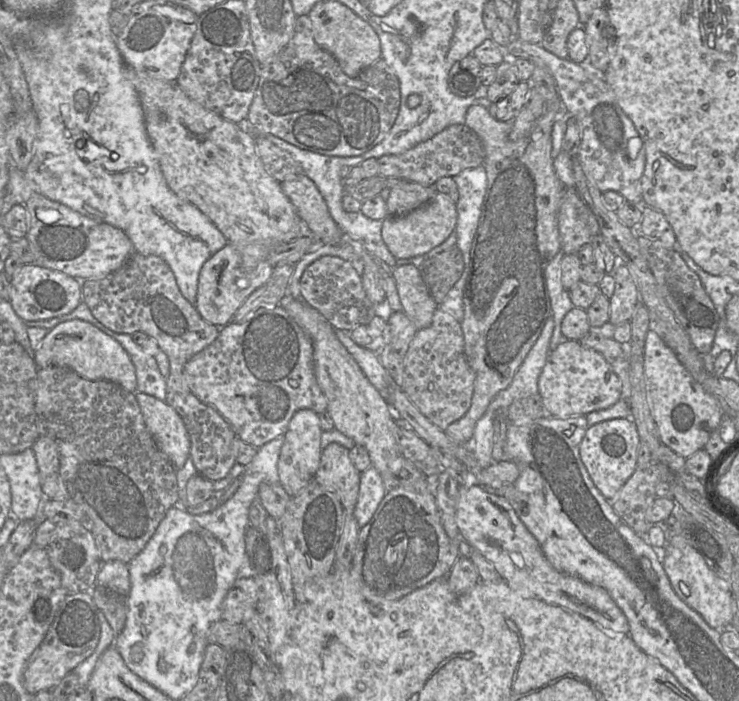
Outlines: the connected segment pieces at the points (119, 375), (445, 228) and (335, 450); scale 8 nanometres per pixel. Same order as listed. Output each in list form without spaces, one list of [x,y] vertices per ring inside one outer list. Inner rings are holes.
[[[70,320],[50,329],[33,358],[38,368],[61,366],[88,380],[107,380],[131,393],[137,392],[135,367],[128,353],[116,340],[82,320]]]
[[[437,192],[425,205],[401,217],[383,220],[382,239],[396,259],[408,259],[423,255],[445,241],[455,230],[456,204],[445,194]]]
[[[331,443],[321,453],[313,480],[339,496],[347,516],[353,514],[357,503],[360,474],[349,458],[349,450],[340,444]]]

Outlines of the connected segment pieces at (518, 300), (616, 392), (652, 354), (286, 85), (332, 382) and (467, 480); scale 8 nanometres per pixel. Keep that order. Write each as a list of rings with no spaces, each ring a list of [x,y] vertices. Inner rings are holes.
[[[480,105],[470,106],[466,113],[464,125],[473,130],[483,144],[487,188],[469,253],[468,274],[463,291],[464,316],[460,322],[464,336],[464,354],[475,374],[474,390],[466,414],[444,430],[446,436],[458,444],[465,445],[469,442],[476,423],[494,398],[510,385],[545,323],[552,316],[545,271],[561,250],[557,215],[566,189],[556,174],[552,157],[552,130],[559,115],[560,112],[555,110],[545,110],[534,122],[527,136],[511,141],[508,136],[512,120],[499,121],[491,116],[488,108]]]
[[[565,340],[550,351],[538,379],[538,394],[549,414],[557,418],[586,416],[591,412],[610,408],[621,398],[621,388],[621,380],[604,357],[592,349],[583,347],[575,340]]]
[[[651,329],[645,338],[643,355],[647,402],[660,442],[678,455],[688,458],[704,448],[720,423],[723,416],[721,405],[692,377],[673,350]]]
[[[308,15],[297,16],[289,43],[262,64],[260,81],[247,120],[260,135],[272,135],[302,150],[325,156],[360,156],[378,145],[393,127],[401,104],[400,85],[393,69],[380,58],[356,77],[348,76],[337,59],[314,40]]]
[[[287,293],[279,302],[295,321],[309,334],[314,350],[315,376],[324,392],[334,429],[362,445],[368,451],[374,467],[388,491],[399,486],[401,467],[396,415],[389,402],[370,383],[361,368],[336,336],[336,330],[316,309]]]
[[[501,460],[484,468],[477,478],[465,470],[459,473],[463,478],[463,485],[478,484],[485,489],[499,489],[513,485],[519,476],[519,468],[513,461]]]

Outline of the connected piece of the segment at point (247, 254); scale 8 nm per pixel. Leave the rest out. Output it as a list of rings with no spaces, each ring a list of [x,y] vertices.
[[[257,241],[246,245],[228,243],[202,266],[198,279],[197,312],[219,328],[229,324],[244,301],[270,278],[273,268],[268,261],[271,249],[279,243]]]

